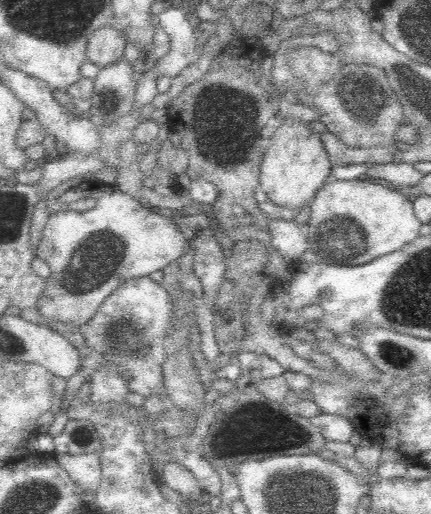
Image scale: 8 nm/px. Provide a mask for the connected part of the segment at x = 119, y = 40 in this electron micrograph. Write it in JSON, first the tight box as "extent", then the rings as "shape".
{"extent":[88,28,126,70],"shape":[[[100,28],[88,42],[88,62],[96,64],[100,70],[104,66],[110,66],[112,62],[122,62],[126,52],[124,46],[126,42],[120,28]]]}

